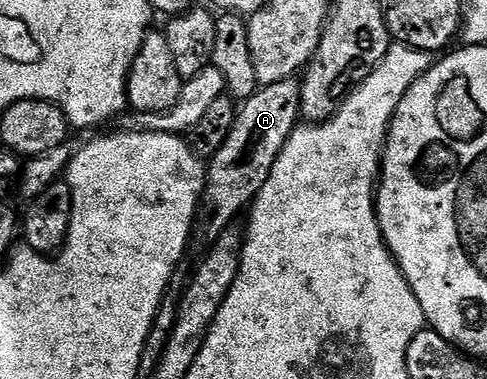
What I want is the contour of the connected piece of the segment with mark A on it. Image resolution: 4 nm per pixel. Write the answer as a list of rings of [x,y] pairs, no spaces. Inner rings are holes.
[[[296,77],[261,86],[240,103],[235,124],[231,124],[231,132],[227,132],[227,140],[223,140],[223,148],[207,162],[203,205],[195,219],[195,242],[201,248],[216,244],[219,235],[234,225],[233,217],[241,209],[244,211],[263,184],[267,184],[267,176],[271,176],[271,168],[275,168],[275,160],[279,160],[300,118],[301,83]]]

